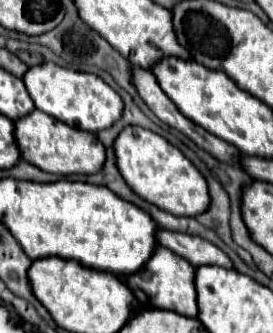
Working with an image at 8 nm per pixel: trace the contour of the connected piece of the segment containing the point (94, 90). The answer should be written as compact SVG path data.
M44 62L28 68L22 80L38 110L78 130L98 132L98 130L110 128L122 116L122 108L124 108L122 98L96 74L76 72L70 68L56 66L54 62Z

